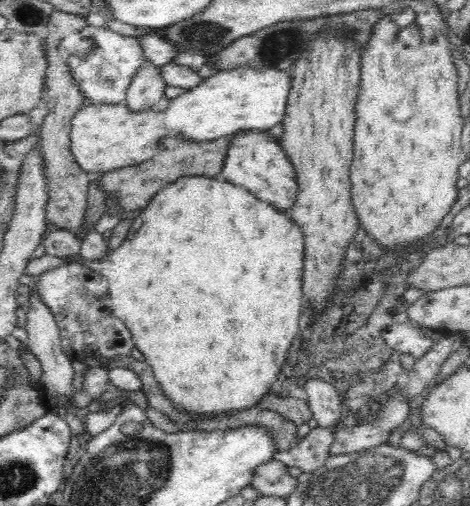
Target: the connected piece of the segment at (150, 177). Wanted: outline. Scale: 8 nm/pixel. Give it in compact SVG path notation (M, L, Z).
M181 135L165 138L161 140L159 154L155 154L145 162L102 173L98 186L106 194L107 199L118 194L119 209L123 209L123 213L143 209L162 186L179 177L214 177L221 173L224 160L227 158L229 142L231 142L231 136L206 142L185 141Z

